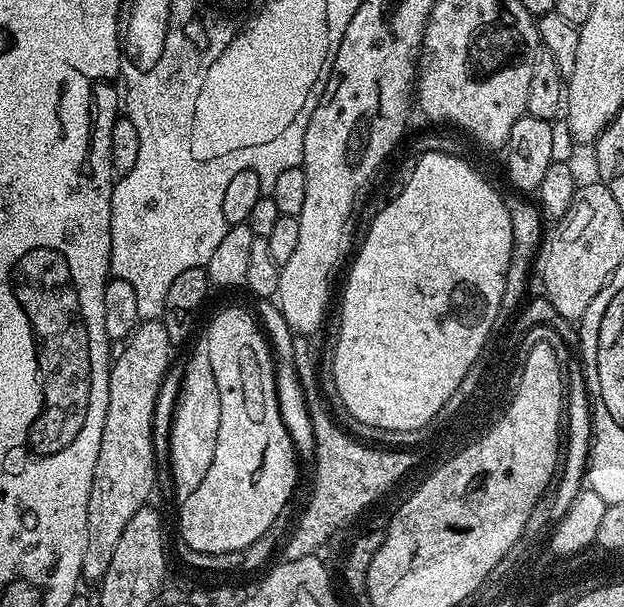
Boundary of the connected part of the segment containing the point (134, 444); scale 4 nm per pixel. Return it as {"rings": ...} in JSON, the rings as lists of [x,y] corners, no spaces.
{"rings":[[[145,319],[136,326],[122,344],[123,352],[114,356],[109,377],[109,405],[105,413],[105,429],[101,433],[101,449],[97,453],[97,465],[93,473],[93,485],[89,493],[89,537],[85,545],[85,561],[82,578],[102,581],[109,561],[113,561],[113,552],[125,533],[125,525],[141,508],[148,506],[151,490],[155,487],[157,472],[155,469],[155,406],[157,393],[167,375],[167,368],[172,366],[169,333],[159,319]]]}

